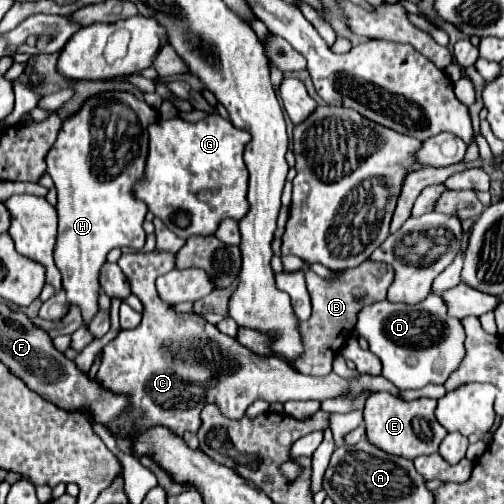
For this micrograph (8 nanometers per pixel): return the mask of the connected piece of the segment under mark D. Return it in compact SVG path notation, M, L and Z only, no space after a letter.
M429 294L423 302L417 306L407 306L401 302L375 302L371 306L363 306L363 310L357 314L355 334L365 338L369 342L369 350L379 356L383 364L383 376L391 380L397 388L423 388L429 382L443 384L447 376L459 366L465 348L463 348L463 326L457 318L447 316L445 302L437 294Z

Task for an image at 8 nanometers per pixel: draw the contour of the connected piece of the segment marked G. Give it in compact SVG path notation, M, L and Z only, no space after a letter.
M209 114L199 122L187 122L183 118L157 120L149 126L149 154L143 178L135 186L135 198L147 204L149 212L159 218L179 238L209 236L217 230L225 218L243 218L247 214L247 168L243 162L243 148L251 140L249 132L235 128L219 114Z

